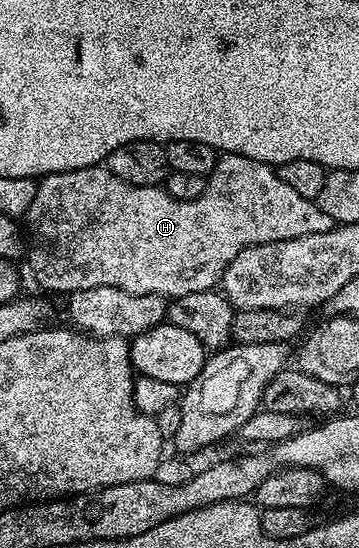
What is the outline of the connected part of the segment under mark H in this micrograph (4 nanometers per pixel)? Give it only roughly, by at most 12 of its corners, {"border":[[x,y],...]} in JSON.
{"border":[[219,155],[192,202],[105,166],[38,180],[47,293],[211,291],[248,246],[336,227]]}

